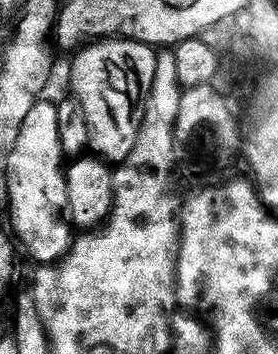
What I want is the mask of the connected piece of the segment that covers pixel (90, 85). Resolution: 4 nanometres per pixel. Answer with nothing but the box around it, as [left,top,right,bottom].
[69,38,155,164]

